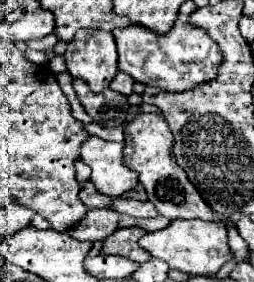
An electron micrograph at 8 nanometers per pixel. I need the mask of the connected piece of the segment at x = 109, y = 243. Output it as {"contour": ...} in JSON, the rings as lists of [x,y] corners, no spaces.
{"contour":[[[119,228],[117,232],[113,232],[113,236],[109,236],[103,242],[101,254],[123,256],[123,258],[131,258],[135,262],[145,262],[145,260],[151,258],[151,254],[137,244],[137,240],[143,234],[145,234],[143,228]]]}

